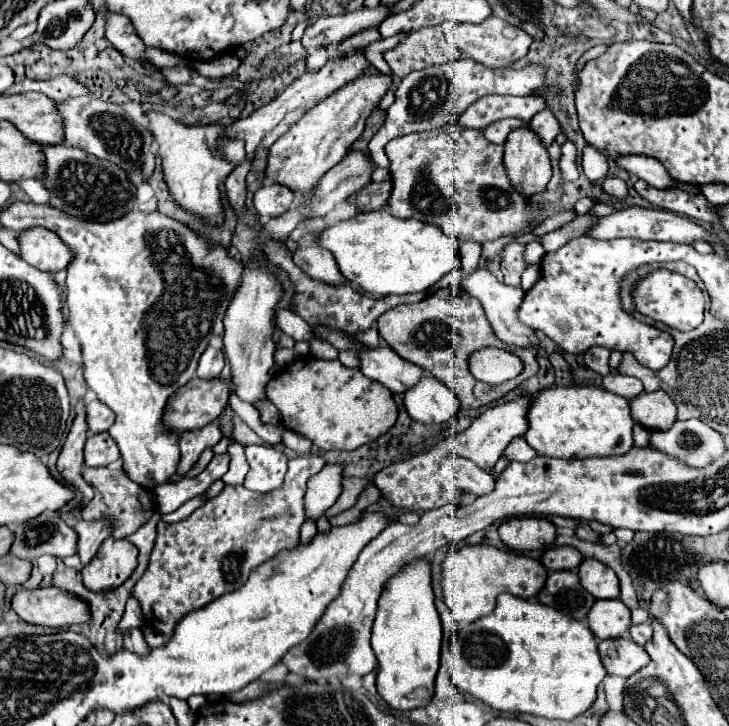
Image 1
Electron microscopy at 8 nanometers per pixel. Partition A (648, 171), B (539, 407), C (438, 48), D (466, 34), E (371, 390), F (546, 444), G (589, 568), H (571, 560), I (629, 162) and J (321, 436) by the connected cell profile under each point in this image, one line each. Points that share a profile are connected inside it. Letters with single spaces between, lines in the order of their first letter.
A I
B F
C
D
E J
G
H

